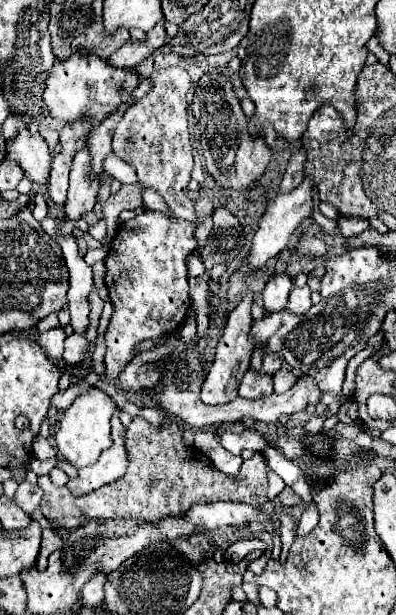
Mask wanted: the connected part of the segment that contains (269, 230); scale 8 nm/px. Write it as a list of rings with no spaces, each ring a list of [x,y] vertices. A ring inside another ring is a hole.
[[[306,177],[300,187],[296,187],[292,193],[286,193],[286,195],[278,195],[270,205],[268,209],[264,211],[264,215],[260,217],[260,223],[258,223],[258,231],[252,239],[252,249],[250,253],[246,255],[246,263],[250,269],[258,269],[262,267],[268,259],[276,257],[282,249],[286,249],[288,245],[288,239],[292,235],[292,231],[306,219],[312,215],[312,181]]]

